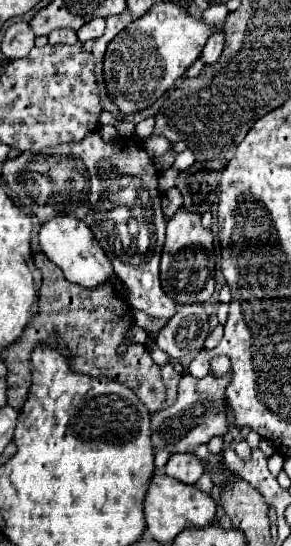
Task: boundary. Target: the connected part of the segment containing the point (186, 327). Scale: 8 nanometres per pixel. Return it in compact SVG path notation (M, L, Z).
M180 305L176 315L160 329L156 345L172 359L182 359L184 355L202 349L208 333L210 321L206 309L198 305Z

